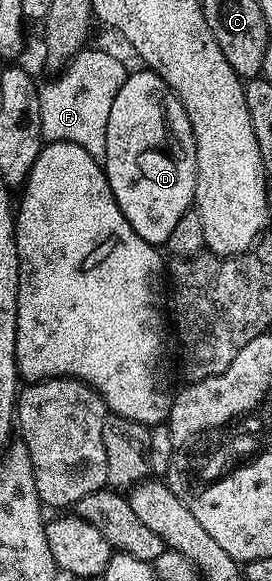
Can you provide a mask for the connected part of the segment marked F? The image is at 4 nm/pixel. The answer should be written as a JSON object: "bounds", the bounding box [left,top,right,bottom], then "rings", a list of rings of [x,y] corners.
{"bounds":[39,48,128,159],"rings":[[[84,48],[62,67],[61,72],[52,82],[42,83],[39,86],[39,103],[41,104],[41,132],[47,142],[72,142],[81,148],[85,148],[85,152],[89,152],[89,156],[102,159],[105,156],[105,136],[109,128],[109,108],[113,108],[113,100],[117,96],[117,92],[121,88],[121,84],[125,84],[128,67],[123,67],[123,62],[115,54],[110,54],[107,50],[90,50]]]}

